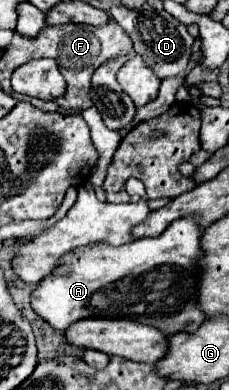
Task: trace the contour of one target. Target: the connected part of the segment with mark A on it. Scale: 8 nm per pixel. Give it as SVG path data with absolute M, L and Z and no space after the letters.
M187 216L175 220L157 238L139 238L123 246L111 246L105 242L97 242L95 246L83 246L67 254L61 266L39 282L39 286L33 290L31 296L33 310L57 330L67 330L71 324L85 318L103 318L103 320L133 320L165 330L167 334L193 332L205 322L205 312L195 300L197 284L201 278L199 260L203 256L201 248L203 232L205 228L201 226L199 216Z

